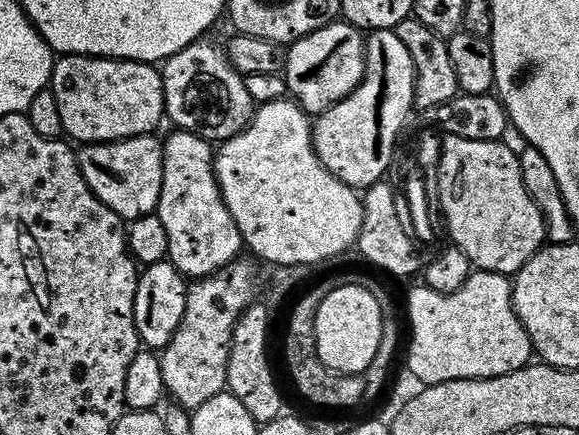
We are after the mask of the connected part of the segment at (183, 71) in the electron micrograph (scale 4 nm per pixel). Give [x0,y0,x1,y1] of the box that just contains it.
[160,40,256,144]

